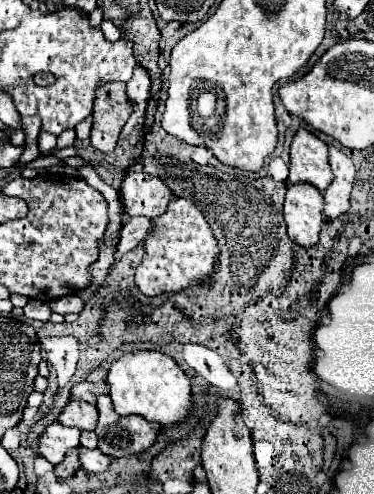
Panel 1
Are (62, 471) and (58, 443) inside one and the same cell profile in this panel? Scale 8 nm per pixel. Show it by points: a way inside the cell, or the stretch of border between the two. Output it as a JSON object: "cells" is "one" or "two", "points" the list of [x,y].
{"cells":"two","points":[[55,466],[58,466],[64,460],[67,450],[76,448]]}

